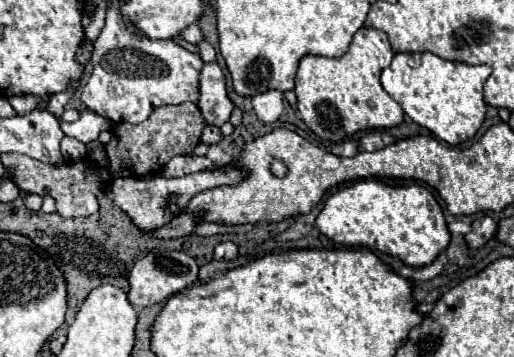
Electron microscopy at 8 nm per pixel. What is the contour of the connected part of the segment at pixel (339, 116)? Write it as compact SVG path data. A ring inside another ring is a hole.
M363 26L355 36L345 56L341 58L325 58L325 56L303 56L299 62L299 70L295 76L295 94L297 94L297 110L301 120L323 140L341 142L355 132L373 130L373 128L393 128L403 122L403 108L383 90L379 82L379 74L393 60L394 52L385 32Z

